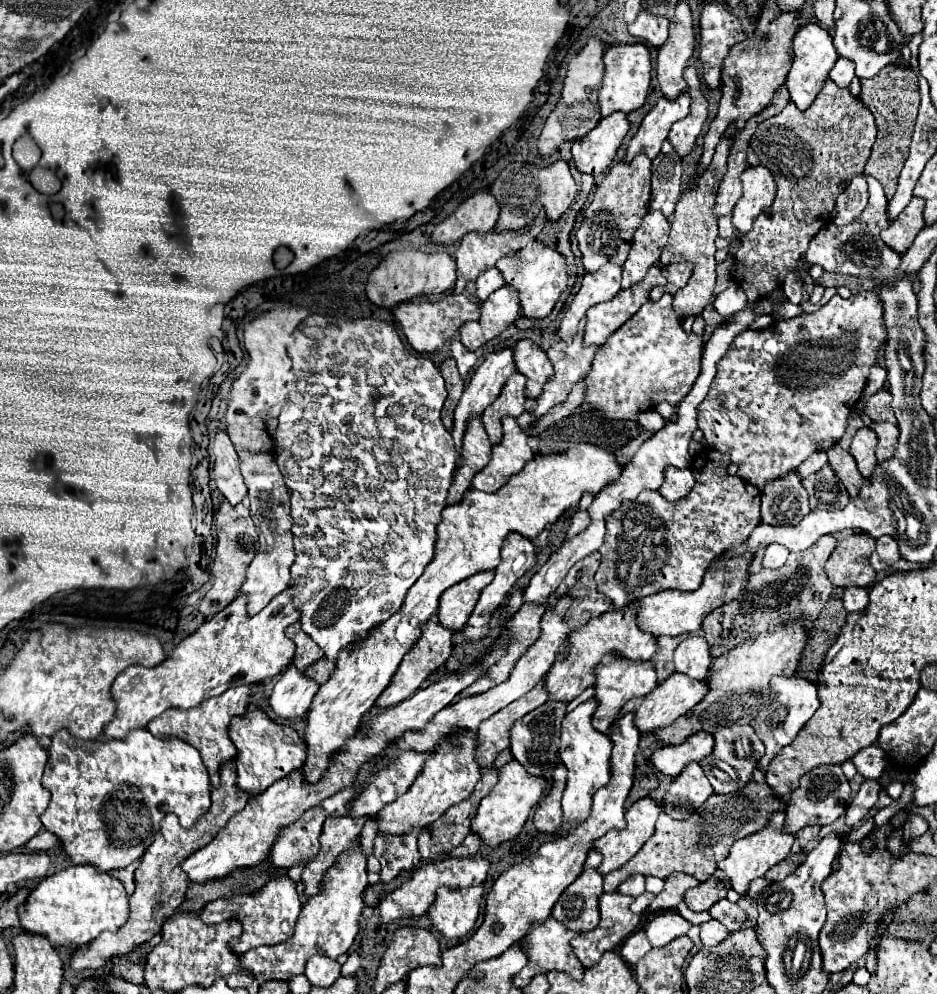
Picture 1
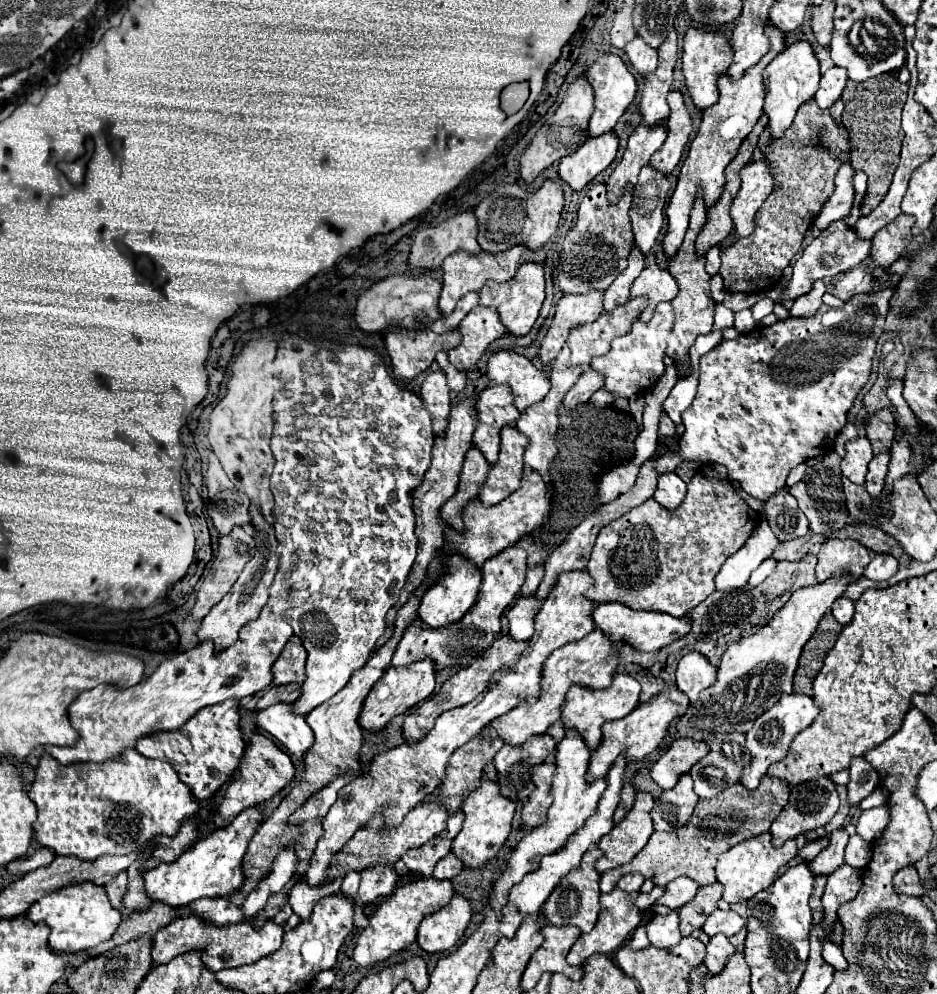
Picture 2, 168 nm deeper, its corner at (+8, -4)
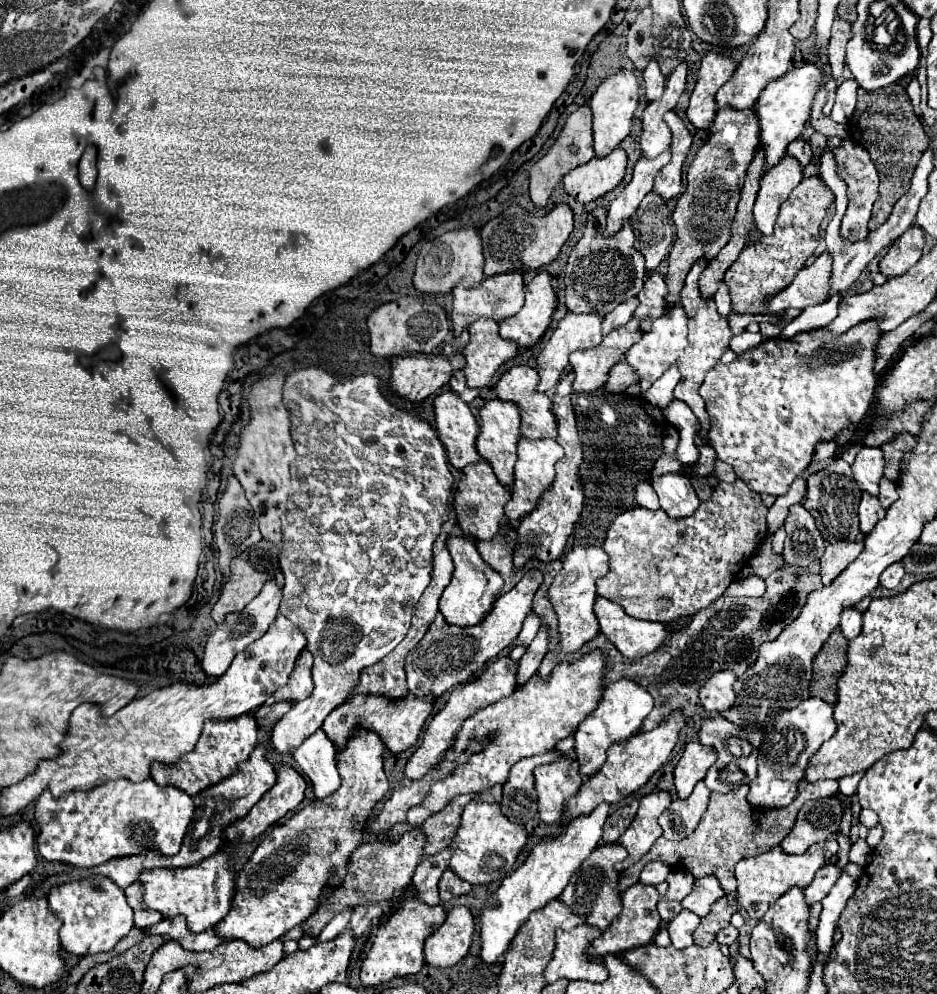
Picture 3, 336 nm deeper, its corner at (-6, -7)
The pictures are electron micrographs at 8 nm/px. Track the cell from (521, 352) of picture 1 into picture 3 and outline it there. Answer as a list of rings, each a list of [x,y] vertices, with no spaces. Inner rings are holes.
[[[524,365],[512,367],[496,383],[496,395],[502,401],[512,401],[518,405],[520,417],[522,417],[522,437],[526,437],[526,439],[540,439],[540,437],[554,439],[556,437],[556,417],[552,413],[552,399],[546,397],[544,393],[536,391],[538,383],[540,383],[540,377],[538,377],[536,369],[524,367]]]

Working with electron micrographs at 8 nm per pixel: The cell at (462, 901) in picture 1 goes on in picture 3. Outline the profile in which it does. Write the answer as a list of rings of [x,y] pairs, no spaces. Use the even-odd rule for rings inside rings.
[[[466,907],[448,911],[446,921],[424,941],[424,961],[432,967],[452,967],[470,949],[474,917]]]

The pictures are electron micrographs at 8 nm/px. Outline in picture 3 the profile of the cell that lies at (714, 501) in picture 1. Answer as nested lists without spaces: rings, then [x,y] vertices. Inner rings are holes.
[[[740,479],[734,483],[720,481],[710,501],[700,503],[700,507],[686,519],[670,519],[662,509],[628,509],[608,527],[602,549],[610,555],[610,571],[596,579],[598,597],[618,603],[628,615],[644,621],[670,623],[678,617],[690,617],[722,597],[736,573],[742,569],[748,557],[760,549],[766,537],[766,507],[760,499],[760,493],[754,493]]]

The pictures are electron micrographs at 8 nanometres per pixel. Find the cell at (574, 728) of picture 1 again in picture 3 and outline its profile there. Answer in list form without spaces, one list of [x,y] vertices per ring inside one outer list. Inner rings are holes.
[[[602,803],[590,815],[582,815],[582,817],[570,821],[568,825],[564,825],[564,831],[560,837],[542,839],[532,849],[528,859],[512,875],[508,875],[502,881],[502,885],[488,899],[488,903],[480,915],[480,939],[482,939],[480,959],[486,965],[494,965],[500,961],[500,957],[508,949],[514,933],[518,931],[518,927],[526,921],[526,917],[532,911],[542,909],[550,899],[560,897],[560,893],[568,885],[568,879],[576,873],[576,869],[584,861],[584,857],[590,855],[594,851],[594,847],[598,847],[598,843],[602,839],[602,825],[608,817],[608,811],[610,811],[610,805]]]

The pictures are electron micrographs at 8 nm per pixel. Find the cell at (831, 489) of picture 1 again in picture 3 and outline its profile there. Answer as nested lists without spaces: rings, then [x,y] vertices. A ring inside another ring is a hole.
[[[834,459],[826,469],[808,477],[808,493],[804,499],[804,509],[816,521],[818,531],[822,533],[824,541],[854,541],[860,533],[858,529],[858,503],[860,503],[860,489],[852,477],[850,465],[844,459]]]

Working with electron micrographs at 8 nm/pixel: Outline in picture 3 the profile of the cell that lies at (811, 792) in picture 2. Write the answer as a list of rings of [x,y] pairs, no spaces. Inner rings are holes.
[[[824,797],[818,801],[808,801],[796,819],[794,829],[782,841],[782,849],[788,855],[804,853],[814,843],[824,843],[834,837],[840,829],[842,803],[838,797]]]

